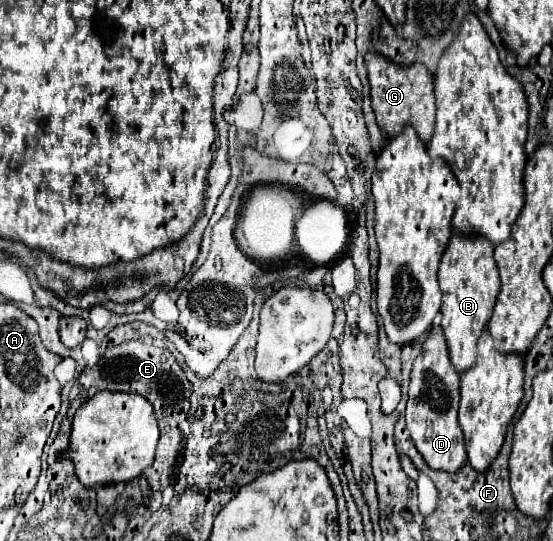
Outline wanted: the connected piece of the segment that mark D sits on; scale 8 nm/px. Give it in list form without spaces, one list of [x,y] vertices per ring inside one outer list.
[[[433,328],[421,354],[417,356],[411,370],[411,386],[407,400],[407,428],[411,432],[415,448],[433,470],[459,472],[467,462],[463,432],[457,422],[459,410],[459,374],[455,372],[441,328]]]

